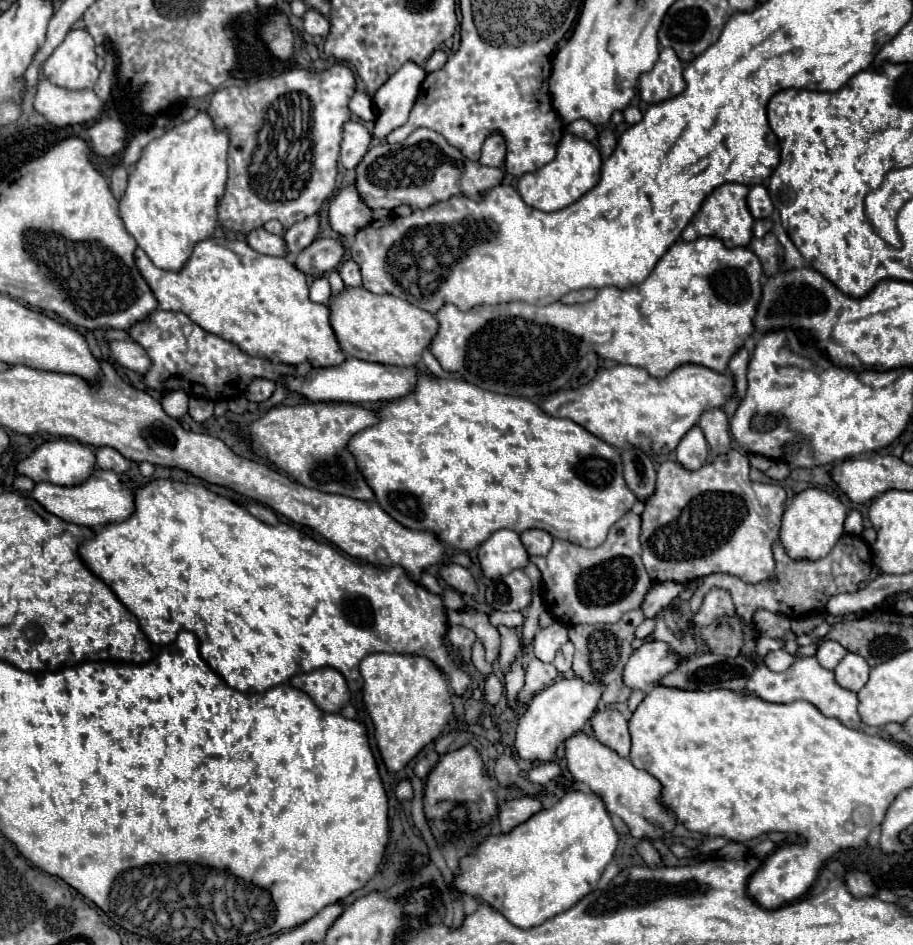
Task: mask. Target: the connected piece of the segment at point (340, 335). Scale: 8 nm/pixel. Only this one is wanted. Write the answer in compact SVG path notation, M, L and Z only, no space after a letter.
M345 286L341 294L331 296L329 320L345 356L391 366L417 366L423 350L429 348L437 334L437 320L431 312L425 312L397 296L373 294L363 286Z

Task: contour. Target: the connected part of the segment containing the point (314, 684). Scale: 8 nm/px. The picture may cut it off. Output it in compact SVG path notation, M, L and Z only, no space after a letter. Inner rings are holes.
M319 668L309 674L295 674L291 678L291 686L309 694L323 712L339 712L351 698L347 680L335 668Z

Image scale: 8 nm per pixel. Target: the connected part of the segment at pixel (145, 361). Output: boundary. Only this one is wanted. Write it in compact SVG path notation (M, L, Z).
M113 340L109 344L109 350L111 350L111 356L125 368L129 370L135 370L139 374L145 374L151 366L149 362L149 356L147 352L135 344L135 342L125 342L125 340Z

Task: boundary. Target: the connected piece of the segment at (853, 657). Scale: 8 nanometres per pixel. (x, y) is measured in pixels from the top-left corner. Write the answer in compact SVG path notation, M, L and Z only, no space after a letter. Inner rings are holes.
M849 652L835 668L837 684L851 692L859 692L865 686L867 678L869 678L869 664L865 664L865 660L861 660L861 656L853 652Z

